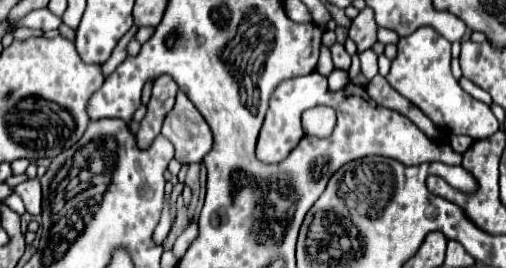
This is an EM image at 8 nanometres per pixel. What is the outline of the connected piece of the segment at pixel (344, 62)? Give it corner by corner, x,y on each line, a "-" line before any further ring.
334,44
334,46
330,48
330,52
332,52
334,66
340,68
340,70
344,70
344,72
348,72
351,66
351,56
344,50
344,46
342,46
342,44

